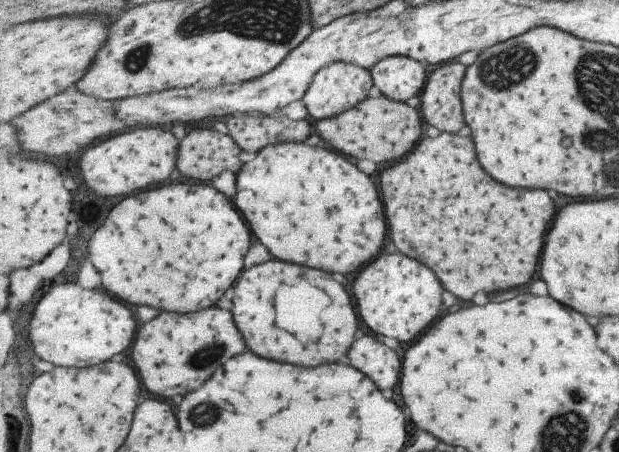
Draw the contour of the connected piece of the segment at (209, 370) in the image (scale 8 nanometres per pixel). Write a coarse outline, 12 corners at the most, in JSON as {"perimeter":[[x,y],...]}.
{"perimeter":[[233,312],[161,314],[133,346],[163,398],[201,388],[247,348]]}

